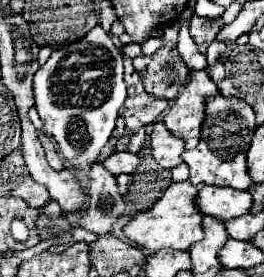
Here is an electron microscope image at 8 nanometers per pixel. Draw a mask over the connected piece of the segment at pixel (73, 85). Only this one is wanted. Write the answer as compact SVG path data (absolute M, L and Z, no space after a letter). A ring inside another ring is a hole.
M97 25L79 41L55 47L47 63L35 73L33 89L35 107L45 125L45 133L59 143L67 165L79 173L87 173L107 145L127 97L121 51L103 27Z

